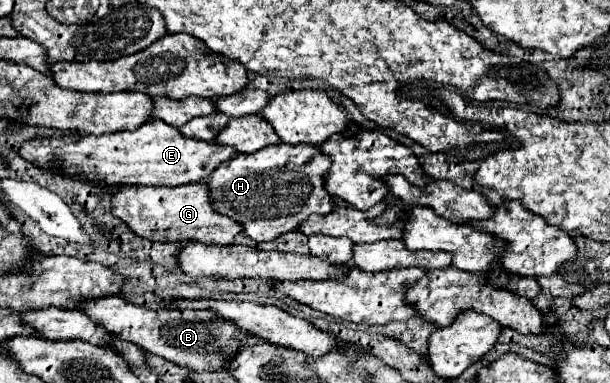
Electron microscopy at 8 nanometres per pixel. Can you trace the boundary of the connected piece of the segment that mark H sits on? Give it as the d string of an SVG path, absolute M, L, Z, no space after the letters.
M275 144L255 154L235 154L205 178L215 210L243 224L243 232L255 242L269 242L297 230L311 214L327 214L335 200L327 194L325 174L331 166L327 154L311 144Z

